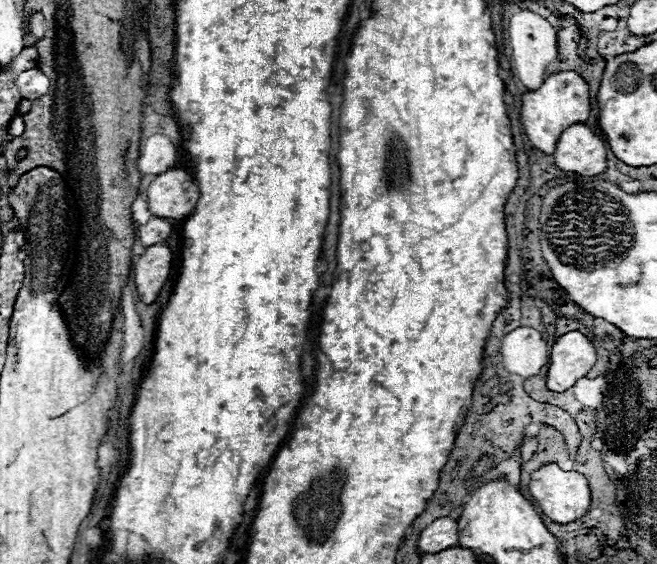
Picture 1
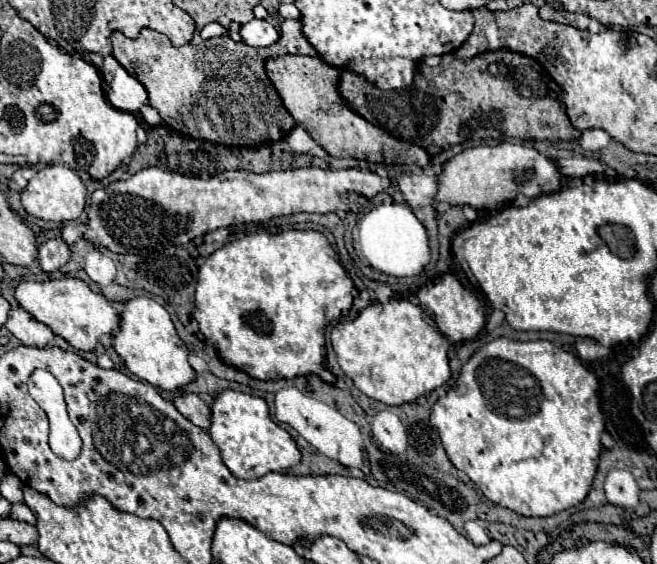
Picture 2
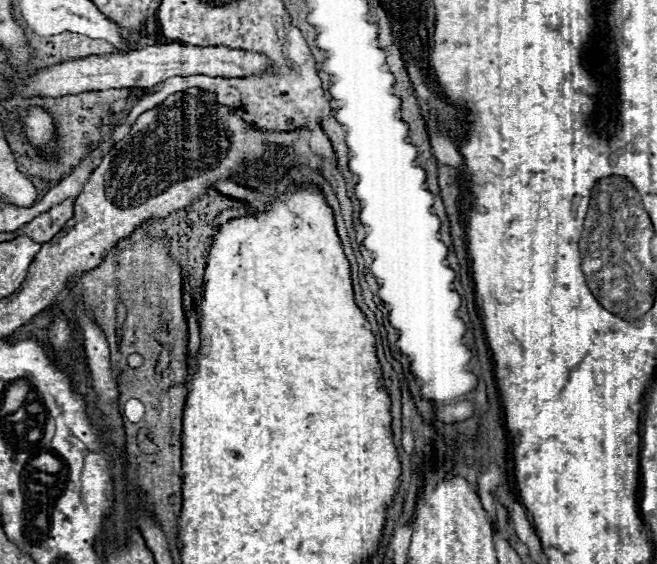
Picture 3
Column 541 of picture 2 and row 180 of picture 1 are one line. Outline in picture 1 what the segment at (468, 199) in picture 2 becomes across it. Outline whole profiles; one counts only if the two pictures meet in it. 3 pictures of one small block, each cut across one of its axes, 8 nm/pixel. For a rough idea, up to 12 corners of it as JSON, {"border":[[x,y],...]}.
{"border":[[170,168],[150,182],[148,208],[186,218],[200,196],[190,172]]}

